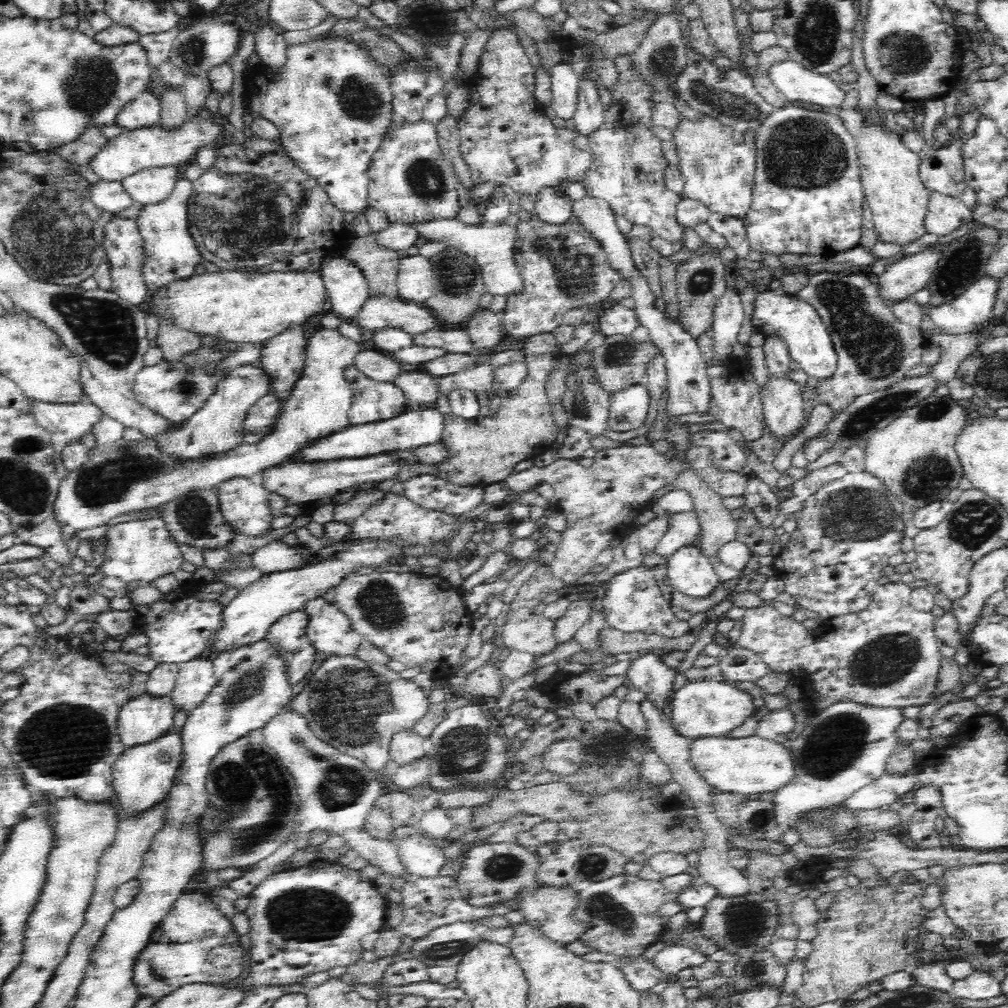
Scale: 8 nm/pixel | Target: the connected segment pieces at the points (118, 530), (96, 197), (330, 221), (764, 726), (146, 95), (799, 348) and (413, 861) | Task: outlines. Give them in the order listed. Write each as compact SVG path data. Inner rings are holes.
M160 516L136 518L128 522L120 522L108 527L104 534L106 538L104 562L96 572L102 572L102 578L114 578L125 585L128 582L139 582L140 585L150 585L166 576L174 576L182 570L184 556L180 551L180 543L171 535L164 519Z
M98 181L91 185L92 203L105 212L116 215L118 212L134 205L134 199L124 190L121 181L104 182Z
M252 134L243 144L215 147L216 160L193 182L193 195L188 204L190 233L206 261L221 269L256 271L321 271L324 261L351 235L344 226L345 211L334 205L318 179L298 166L279 138Z
M786 707L770 711L760 720L754 736L783 744L792 736L795 724L793 714Z
M141 92L140 96L126 105L118 115L117 124L129 131L154 128L159 124L162 101L152 92Z
M767 289L757 294L754 310L752 321L756 330L765 336L770 332L779 332L790 345L792 359L800 363L800 369L805 371L807 376L816 378L818 382L833 379L840 364L840 357L836 353L830 332L816 309L794 295L790 297L780 291Z
M412 834L396 843L402 864L417 876L434 876L444 864L444 851L424 834Z

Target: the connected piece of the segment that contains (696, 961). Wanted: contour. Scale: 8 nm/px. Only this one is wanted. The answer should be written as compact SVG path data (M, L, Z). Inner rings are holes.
M678 942L661 950L654 958L654 964L666 975L677 975L684 968L698 968L708 960L708 954Z

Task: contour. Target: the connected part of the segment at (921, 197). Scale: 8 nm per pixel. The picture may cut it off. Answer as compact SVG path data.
M878 107L861 113L863 124L855 131L858 164L865 202L872 210L875 233L880 241L906 245L926 234L924 220L931 190L919 175L921 158L906 146L902 135L883 124Z

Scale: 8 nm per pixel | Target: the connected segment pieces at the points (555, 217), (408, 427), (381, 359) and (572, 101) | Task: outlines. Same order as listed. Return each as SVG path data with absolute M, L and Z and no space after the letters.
M543 188L536 196L534 214L539 220L552 226L562 226L573 216L572 199L557 191L556 188Z
M409 403L407 406L407 411L398 418L393 418L392 420L383 420L383 421L376 421L373 423L362 423L361 425L348 425L346 428L343 428L340 432L324 436L322 438L318 438L312 442L312 444L306 444L306 446L302 446L298 452L294 452L292 456L288 456L286 460L282 460L278 465L281 465L282 463L317 463L317 462L332 462L333 460L342 460L345 458L366 458L369 456L376 456L377 454L386 454L389 452L394 452L394 450L406 450L407 448L414 449L416 447L420 447L421 445L429 445L434 444L435 442L438 442L443 437L443 428L445 424L445 416L438 411L438 409L424 409L420 406L416 406L412 403Z
M369 344L363 346L362 351L356 356L354 365L373 380L394 384L407 370L404 366L373 350Z
M563 61L550 66L552 100L550 106L558 118L568 120L576 112L578 74Z

